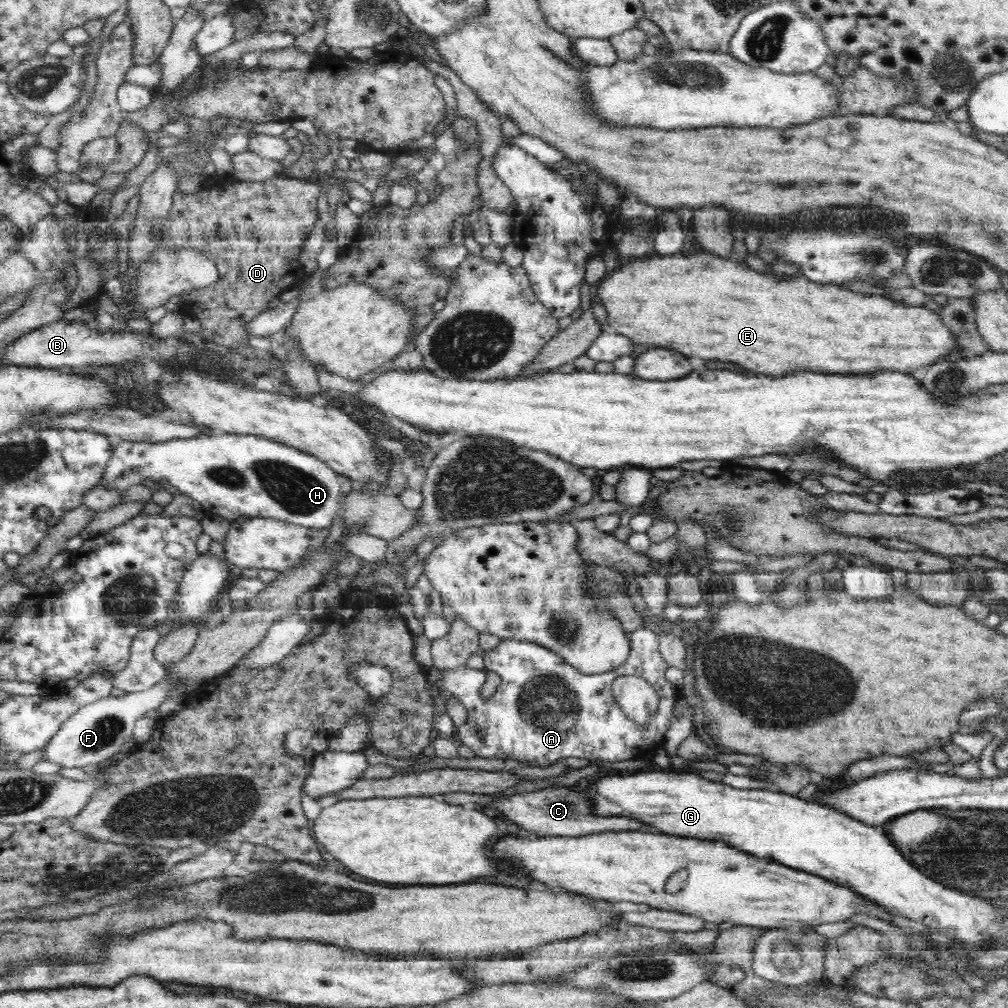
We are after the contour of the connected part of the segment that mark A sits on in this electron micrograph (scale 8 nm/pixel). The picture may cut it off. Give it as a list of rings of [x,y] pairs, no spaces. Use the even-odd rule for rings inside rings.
[[[641,626],[630,632],[631,654],[622,666],[610,672],[600,674],[582,674],[577,668],[569,665],[552,650],[532,642],[501,639],[497,646],[489,651],[482,651],[484,668],[472,669],[465,666],[454,670],[441,670],[442,679],[436,683],[441,695],[446,699],[456,698],[468,712],[466,724],[457,728],[459,743],[471,748],[475,756],[496,757],[500,760],[518,760],[530,762],[534,766],[550,766],[564,758],[586,758],[586,760],[618,760],[629,761],[638,754],[653,754],[662,747],[665,734],[670,725],[676,720],[674,706],[679,698],[676,689],[664,677],[669,665],[659,651],[658,634],[651,629]],[[488,672],[496,672],[501,683],[493,696],[487,699],[480,697],[480,687],[486,682]],[[619,676],[638,676],[646,679],[659,696],[659,705],[654,718],[643,725],[626,716],[626,713],[616,704],[612,695],[612,684]]]

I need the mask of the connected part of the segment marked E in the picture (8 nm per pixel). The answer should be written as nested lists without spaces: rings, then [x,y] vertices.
[[[704,250],[688,255],[648,256],[628,262],[610,274],[600,284],[598,298],[612,316],[612,332],[630,338],[636,344],[670,348],[686,357],[698,356],[705,361],[734,362],[748,370],[773,376],[784,374],[788,364],[790,370],[832,374],[860,374],[860,370],[900,370],[910,374],[925,364],[939,362],[947,354],[963,352],[958,339],[942,323],[939,314],[924,306],[906,306],[880,295],[852,294],[838,285],[824,285],[802,276],[778,279],[776,275],[758,272],[742,262],[720,258]]]

